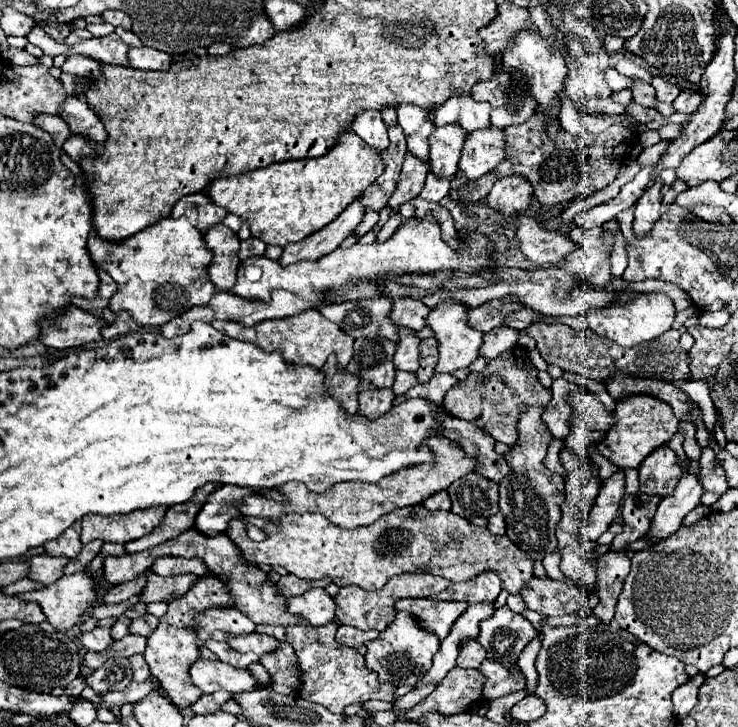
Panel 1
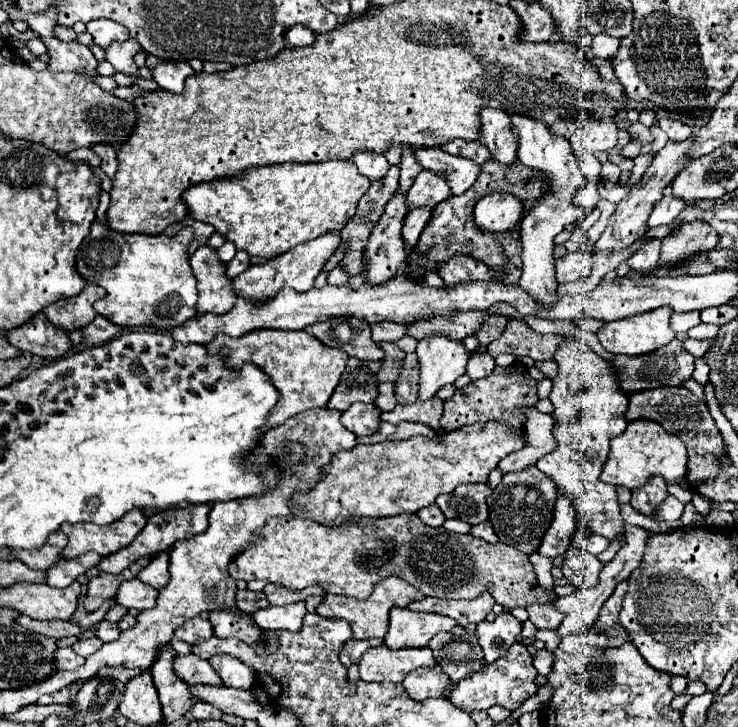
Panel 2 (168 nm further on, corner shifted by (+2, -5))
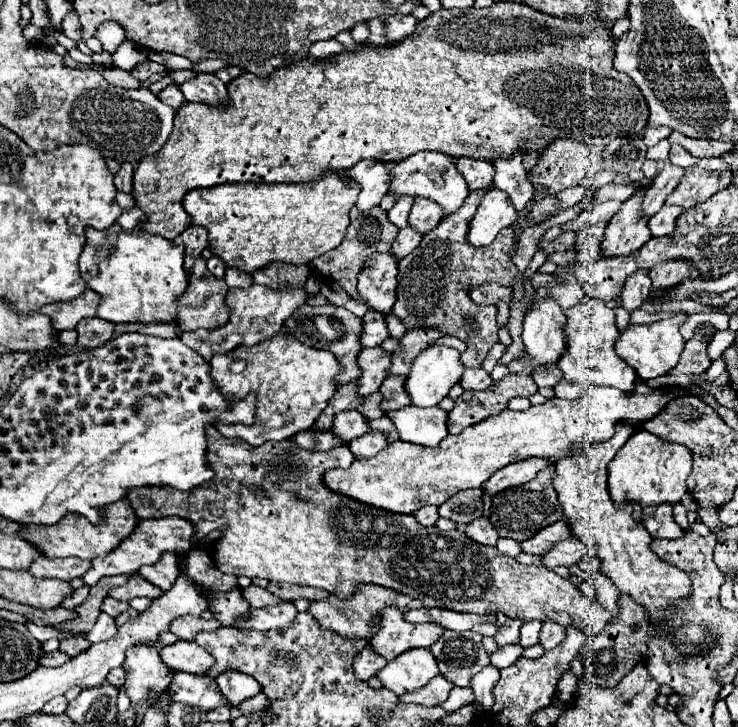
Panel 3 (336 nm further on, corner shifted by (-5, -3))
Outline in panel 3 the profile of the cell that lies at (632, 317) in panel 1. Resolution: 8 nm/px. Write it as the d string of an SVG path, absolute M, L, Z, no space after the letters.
M678 313L672 315L668 319L656 321L656 323L648 323L648 325L630 325L628 329L624 329L616 341L616 353L636 369L636 373L642 379L652 379L652 377L660 377L664 373L668 373L668 369L672 369L672 365L676 365L682 349L684 349L684 337L680 333L682 323L688 319L686 313Z

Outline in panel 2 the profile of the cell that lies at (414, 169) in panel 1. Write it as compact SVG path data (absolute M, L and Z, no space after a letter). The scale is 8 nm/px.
M395 193L365 245L365 283L381 285L385 279L393 279L393 275L397 275L397 267L405 263L405 245L401 239L405 215L405 195Z

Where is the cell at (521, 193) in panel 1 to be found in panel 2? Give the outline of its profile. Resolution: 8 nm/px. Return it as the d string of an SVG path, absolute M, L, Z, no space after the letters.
M489 193L477 201L473 221L479 231L503 233L523 219L523 203L509 193Z

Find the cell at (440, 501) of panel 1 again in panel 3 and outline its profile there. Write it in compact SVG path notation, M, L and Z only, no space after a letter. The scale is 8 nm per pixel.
M424 507L414 517L420 521L420 525L432 527L432 525L436 525L436 521L438 521L440 515L438 515L438 507Z

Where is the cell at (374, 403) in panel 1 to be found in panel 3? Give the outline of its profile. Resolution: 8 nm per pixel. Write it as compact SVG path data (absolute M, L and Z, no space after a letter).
M352 409L352 411L342 411L334 417L332 431L340 433L340 437L344 437L344 441L352 441L352 439L368 433L370 425L358 409Z

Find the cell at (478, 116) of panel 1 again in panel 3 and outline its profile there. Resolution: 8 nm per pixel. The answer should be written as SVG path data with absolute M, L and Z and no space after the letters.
M460 157L454 161L456 161L458 171L464 175L470 191L486 189L486 185L492 183L492 177L494 177L494 163L492 161L470 159L470 157Z

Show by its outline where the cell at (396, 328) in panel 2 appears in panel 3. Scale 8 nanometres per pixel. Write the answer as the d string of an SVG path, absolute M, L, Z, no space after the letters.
M368 311L364 315L364 333L360 337L364 347L376 347L382 345L384 339L388 339L388 325L386 325L386 317L378 311Z

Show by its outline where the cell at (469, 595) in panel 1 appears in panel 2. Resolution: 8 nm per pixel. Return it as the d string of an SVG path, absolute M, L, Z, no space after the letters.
M483 593L481 597L473 601L447 601L447 599L433 599L425 597L421 601L413 601L407 605L411 611L429 611L429 613L439 613L455 619L459 625L469 625L469 623L481 623L487 619L495 605L495 599L489 593Z

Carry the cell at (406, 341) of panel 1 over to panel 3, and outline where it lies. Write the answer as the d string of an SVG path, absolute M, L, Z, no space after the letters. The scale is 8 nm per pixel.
M382 347L362 349L362 353L360 353L362 375L358 379L360 393L370 395L370 393L378 391L382 381L388 377L390 365L392 365L392 355L388 351L384 351Z

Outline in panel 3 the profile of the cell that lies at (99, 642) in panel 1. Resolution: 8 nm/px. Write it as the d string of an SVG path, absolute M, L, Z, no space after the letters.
M72 637L72 639L60 641L60 651L76 657L76 655L84 653L86 649L90 649L90 645L92 645L92 643L90 643L86 637Z

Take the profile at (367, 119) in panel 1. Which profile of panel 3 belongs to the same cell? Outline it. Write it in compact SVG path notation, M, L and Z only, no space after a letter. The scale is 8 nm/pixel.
M362 159L352 169L348 169L346 175L356 179L356 183L360 183L360 187L362 187L362 191L358 195L358 203L356 203L356 207L360 207L360 211L368 211L368 209L376 207L390 187L390 173L388 173L388 167L384 161Z

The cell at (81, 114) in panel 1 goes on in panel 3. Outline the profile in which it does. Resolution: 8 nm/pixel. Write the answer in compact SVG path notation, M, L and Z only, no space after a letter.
M120 163L120 169L114 175L116 189L130 193L130 187L132 187L132 171L134 171L134 165L132 163Z

